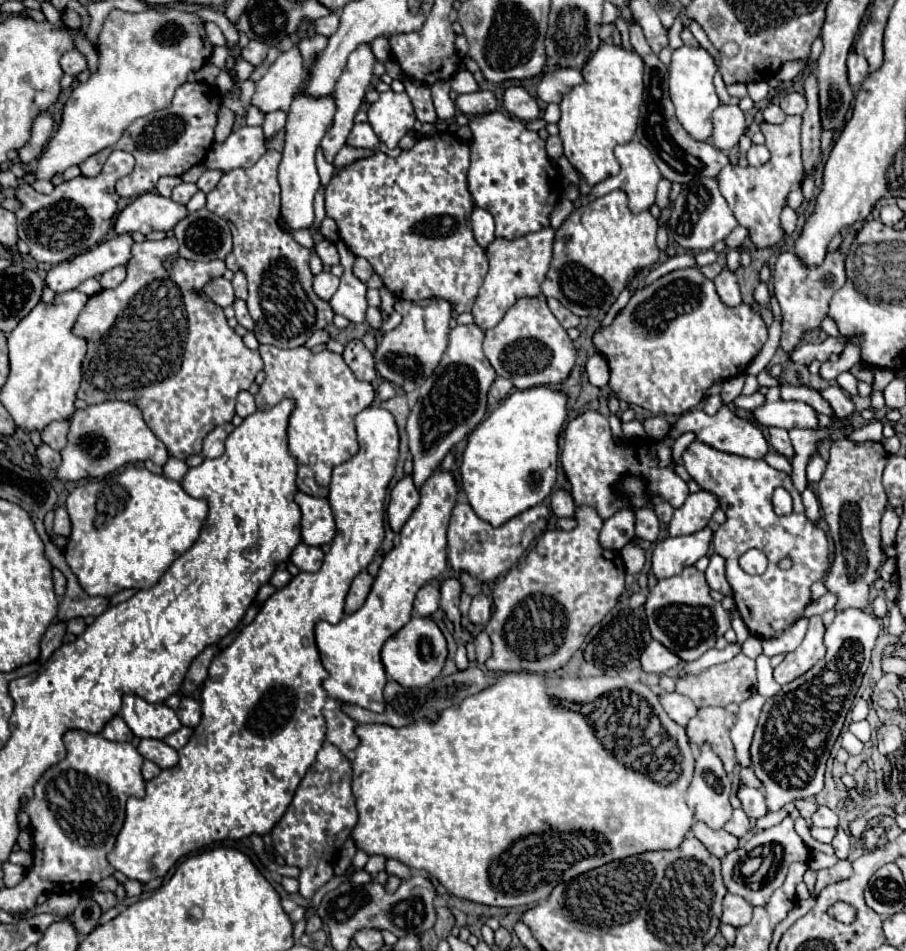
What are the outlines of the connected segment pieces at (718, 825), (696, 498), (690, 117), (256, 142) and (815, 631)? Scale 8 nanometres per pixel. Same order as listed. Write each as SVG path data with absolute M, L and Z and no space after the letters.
M701 745L701 747L695 747L695 777L693 777L693 783L687 791L687 803L693 805L695 809L695 817L697 821L703 821L707 827L711 829L723 829L723 825L731 819L731 803L729 803L729 795L731 795L731 781L721 765L721 759L707 747L707 745Z
M699 489L697 493L691 493L683 503L683 507L675 509L673 519L669 523L670 536L691 535L705 529L717 507L719 501L715 493L707 489Z
M683 45L673 51L673 59L669 65L669 93L677 111L677 119L681 121L685 131L691 137L695 137L695 141L707 141L713 131L709 115L719 105L719 97L713 87L715 71L717 71L717 65L713 63L713 57L701 47L695 49L695 47Z
M247 127L233 131L223 143L215 143L203 165L207 169L219 169L221 173L229 173L237 167L251 167L265 153L265 139L261 127Z
M811 617L803 643L795 651L787 653L787 657L775 667L775 681L777 683L785 685L785 683L801 677L817 661L821 661L825 657L823 633L825 633L825 625L823 625L821 617Z

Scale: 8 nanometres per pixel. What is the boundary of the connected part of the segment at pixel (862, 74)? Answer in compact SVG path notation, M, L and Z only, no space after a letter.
M851 51L849 57L847 57L847 69L849 69L849 83L851 85L863 83L865 77L869 75L869 63L867 63L867 59L857 55L855 51Z

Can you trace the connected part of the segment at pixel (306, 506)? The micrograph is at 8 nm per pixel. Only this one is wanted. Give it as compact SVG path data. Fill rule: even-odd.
M297 491L295 495L297 505L301 507L301 537L303 543L321 547L325 543L331 543L337 527L331 513L331 505L325 497L313 497L303 491Z

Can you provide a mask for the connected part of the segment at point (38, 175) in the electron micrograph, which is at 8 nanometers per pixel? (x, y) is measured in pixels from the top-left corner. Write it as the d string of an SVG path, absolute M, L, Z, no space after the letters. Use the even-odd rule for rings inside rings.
M149 7L141 13L113 9L99 33L99 69L87 83L79 83L63 107L59 129L47 149L37 159L35 169L27 171L21 181L53 179L71 165L81 165L87 157L113 147L123 131L139 117L161 111L171 105L173 93L187 81L191 69L201 69L213 51L207 41L203 21L179 9L157 11Z

